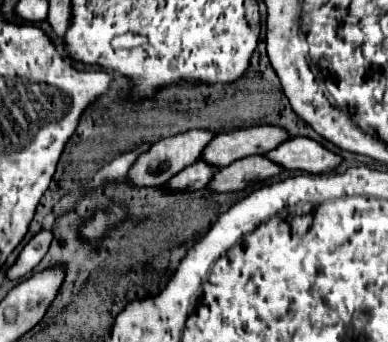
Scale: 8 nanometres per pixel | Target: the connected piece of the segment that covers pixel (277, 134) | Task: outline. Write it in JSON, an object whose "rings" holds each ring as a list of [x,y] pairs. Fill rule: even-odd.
{"rings":[[[273,125],[247,127],[231,133],[215,135],[201,153],[201,161],[213,167],[227,167],[233,161],[239,161],[249,155],[265,155],[275,149],[279,143],[289,139],[287,131]]]}

